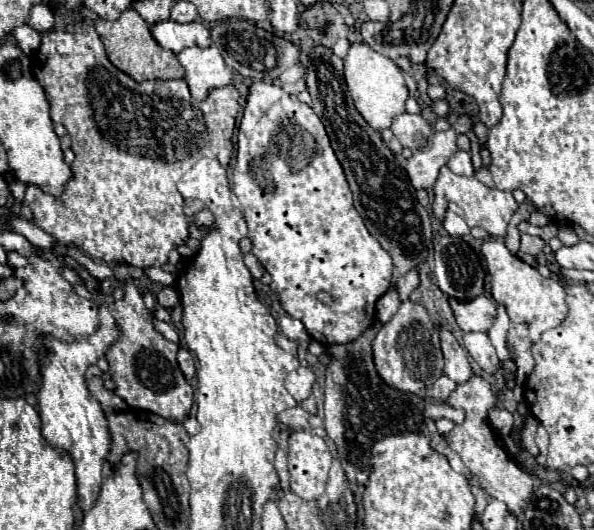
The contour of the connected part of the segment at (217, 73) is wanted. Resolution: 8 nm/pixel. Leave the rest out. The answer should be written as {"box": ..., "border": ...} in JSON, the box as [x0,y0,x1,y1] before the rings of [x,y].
{"box":[177,47,233,101],"border":[[[187,47],[177,53],[177,61],[185,69],[185,81],[193,99],[203,101],[211,89],[231,85],[233,69],[229,69],[217,47]]]}

